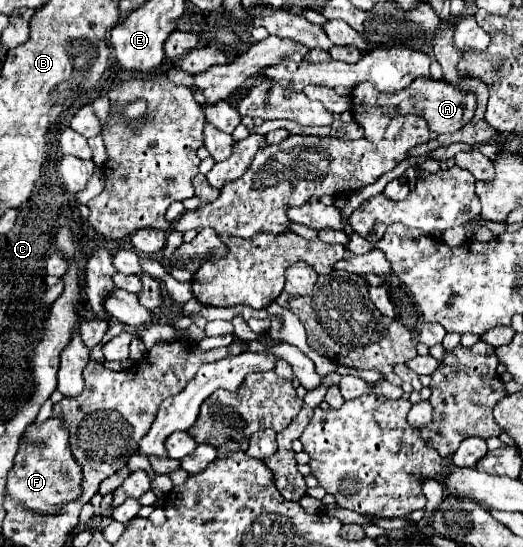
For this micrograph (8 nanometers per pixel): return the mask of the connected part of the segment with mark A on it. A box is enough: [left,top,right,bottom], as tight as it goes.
[350,77,476,141]

